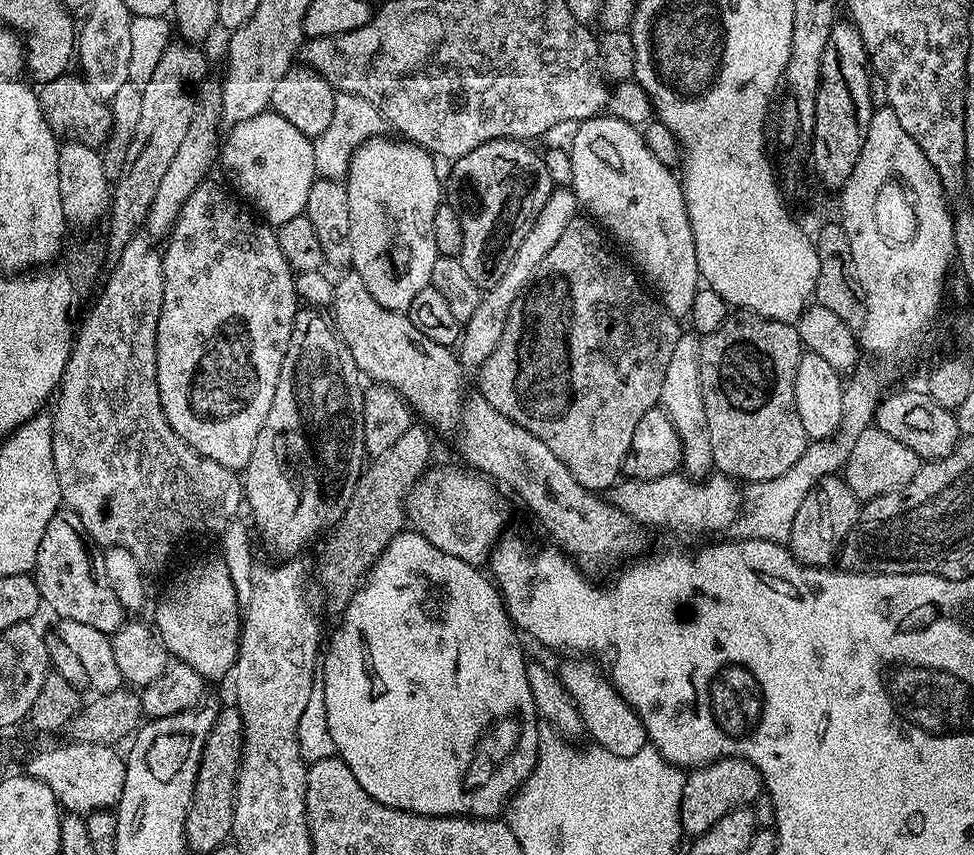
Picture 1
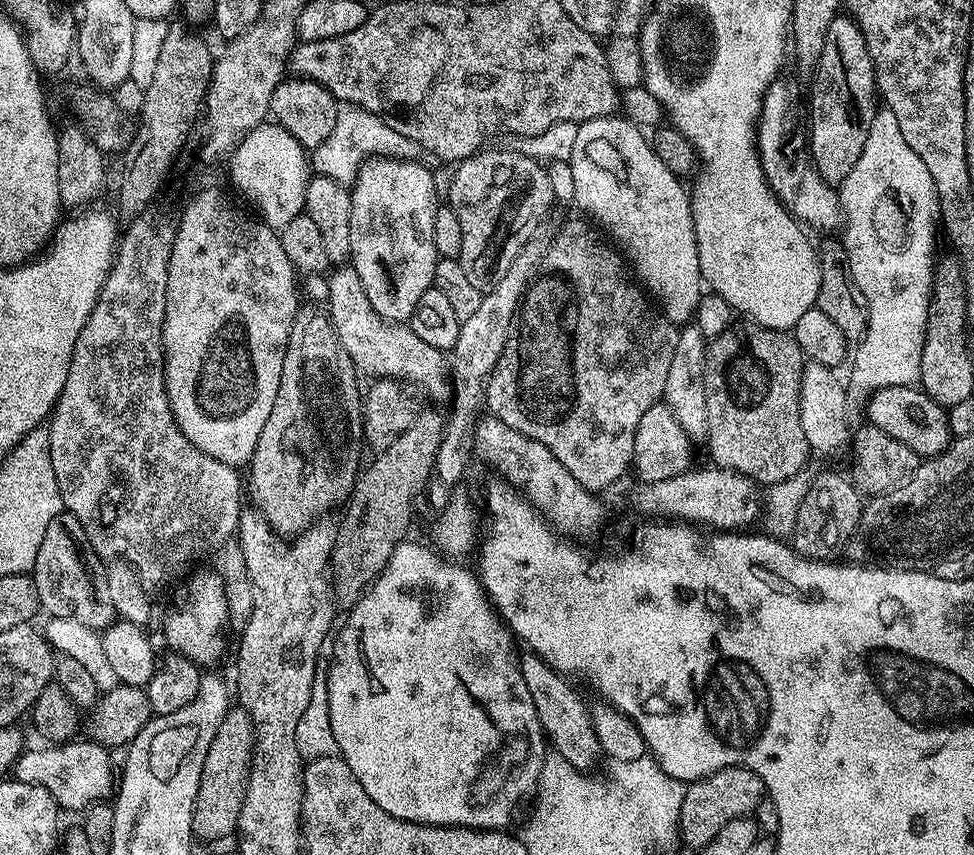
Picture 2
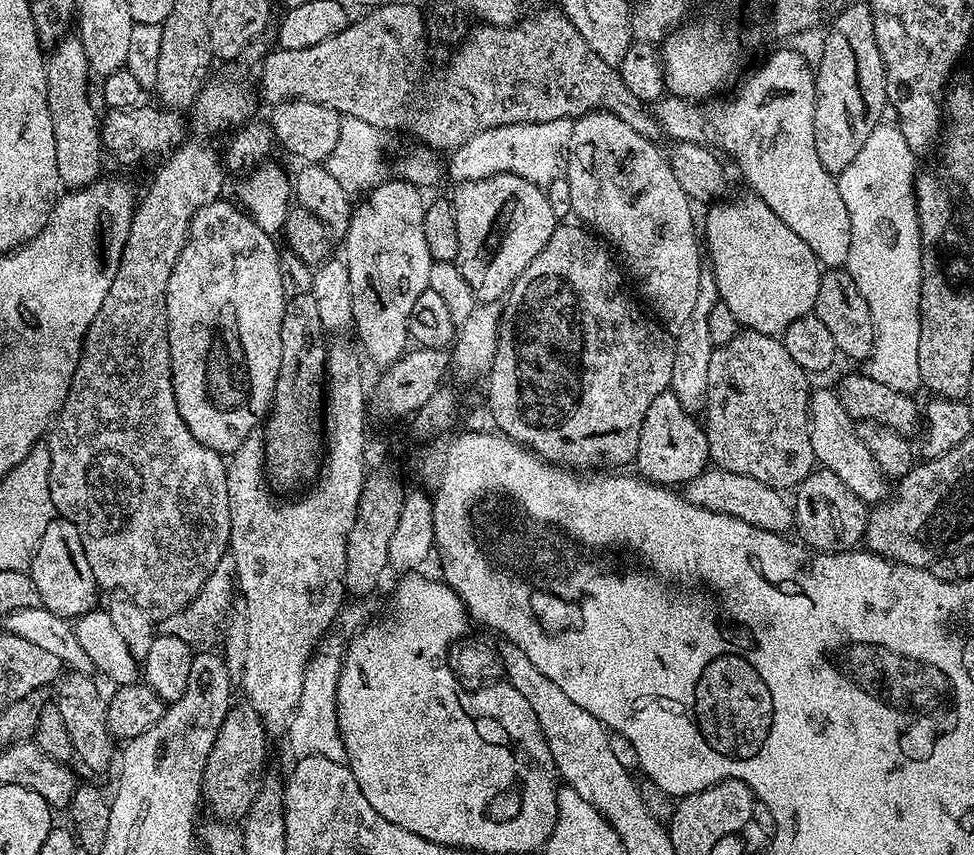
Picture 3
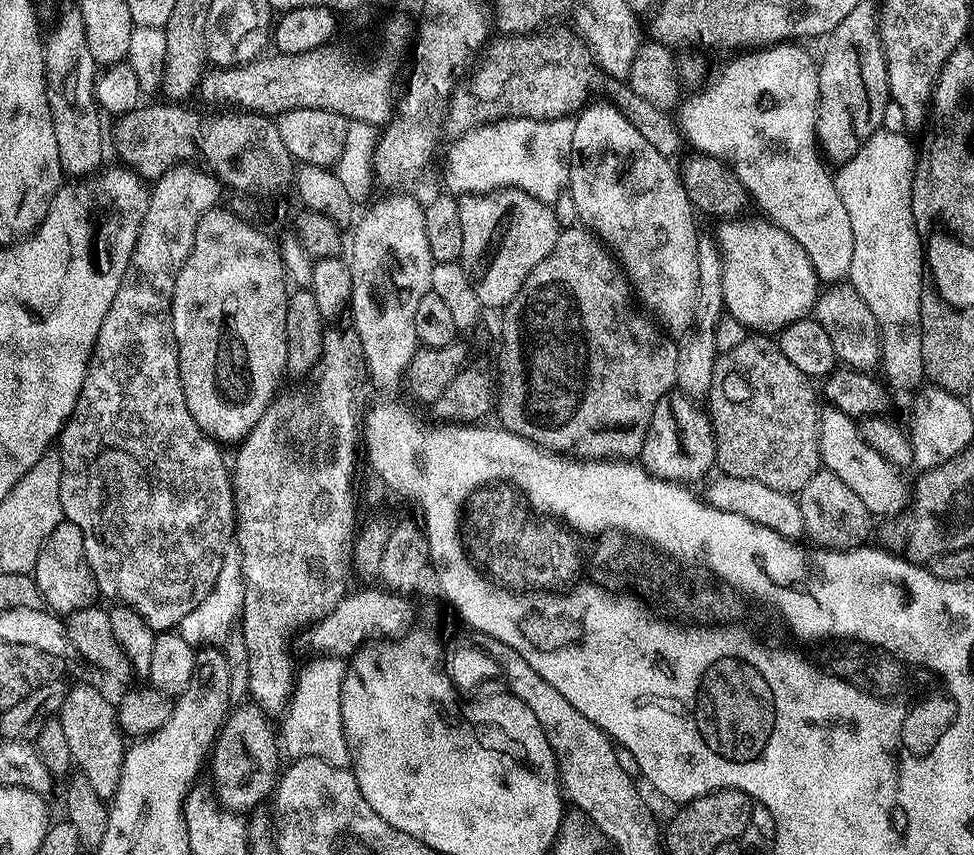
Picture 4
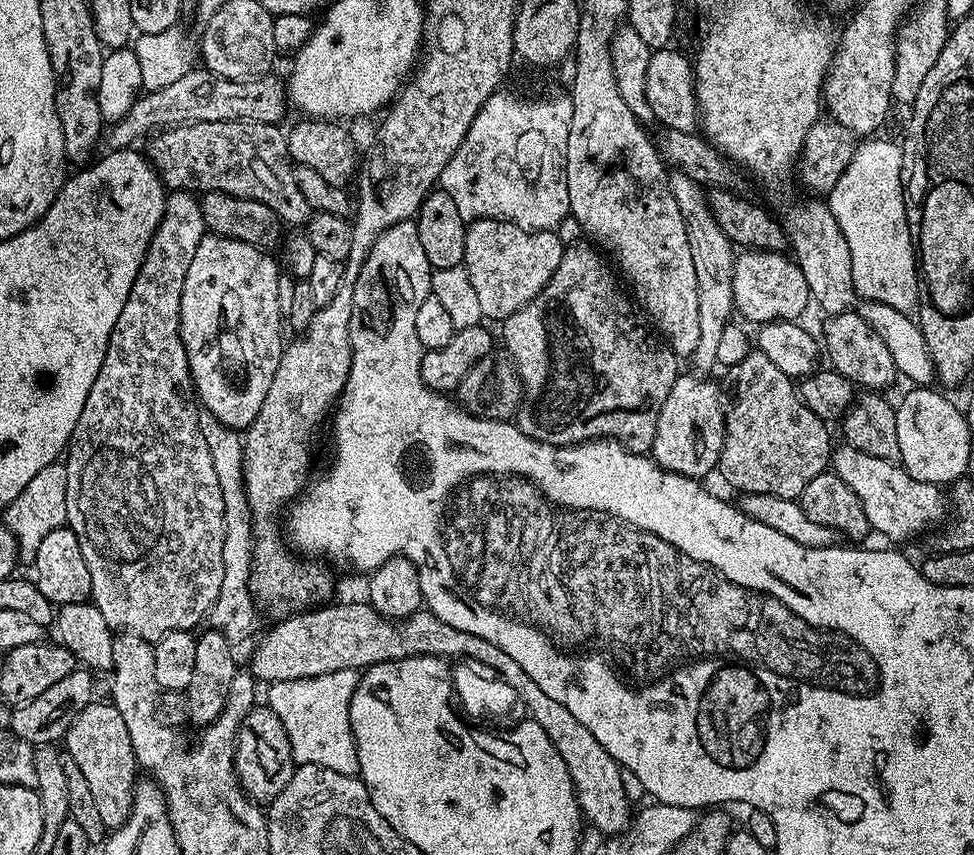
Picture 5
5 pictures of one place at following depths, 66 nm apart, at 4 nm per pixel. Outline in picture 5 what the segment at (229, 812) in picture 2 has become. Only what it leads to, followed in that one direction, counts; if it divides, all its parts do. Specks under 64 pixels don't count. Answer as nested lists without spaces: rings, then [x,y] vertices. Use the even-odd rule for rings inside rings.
[[[254,706],[246,714],[236,735],[234,766],[240,789],[252,800],[270,802],[286,790],[286,782],[290,782],[294,771],[290,738],[286,738],[286,726],[282,726],[282,718],[272,708]]]

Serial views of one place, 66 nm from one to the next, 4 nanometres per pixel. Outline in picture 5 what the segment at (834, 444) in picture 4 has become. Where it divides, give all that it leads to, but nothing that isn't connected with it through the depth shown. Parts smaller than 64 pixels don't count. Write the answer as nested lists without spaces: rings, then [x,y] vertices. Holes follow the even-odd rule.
[[[847,442],[841,445],[833,451],[831,471],[858,494],[858,502],[862,502],[862,510],[866,510],[868,526],[873,533],[881,532],[888,540],[908,540],[945,519],[946,496],[940,493],[943,492],[941,485],[923,484],[910,478],[899,463],[874,458],[874,454],[866,454]]]

